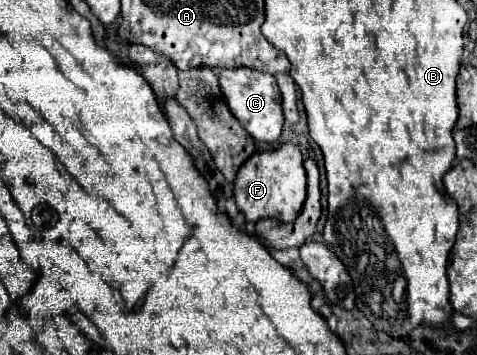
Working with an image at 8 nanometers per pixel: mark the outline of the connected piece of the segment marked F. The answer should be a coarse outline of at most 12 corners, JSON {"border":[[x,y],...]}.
{"border":[[295,144],[255,152],[237,172],[247,222],[297,218],[307,194]]}

